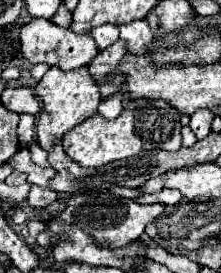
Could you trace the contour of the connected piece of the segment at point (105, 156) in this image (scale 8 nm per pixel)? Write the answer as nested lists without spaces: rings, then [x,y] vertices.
[[[134,101],[122,115],[114,121],[102,119],[102,115],[94,115],[68,131],[62,137],[64,153],[76,161],[82,167],[102,167],[110,161],[118,159],[128,159],[132,155],[138,155],[144,149],[166,149],[166,151],[178,151],[182,147],[180,141],[180,115],[170,107],[168,103],[162,101]]]

